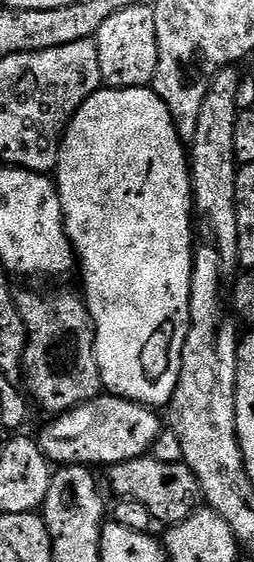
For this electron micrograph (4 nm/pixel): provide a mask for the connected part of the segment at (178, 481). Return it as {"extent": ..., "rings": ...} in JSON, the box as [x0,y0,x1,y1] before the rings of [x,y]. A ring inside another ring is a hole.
{"extent":[108,454,203,526],"rings":[[[150,454],[114,464],[108,472],[109,480],[113,483],[114,497],[143,502],[143,506],[151,510],[154,521],[161,523],[162,520],[165,526],[172,526],[186,520],[192,512],[198,511],[203,500],[199,482],[184,462],[168,464],[157,461],[155,456]]]}

